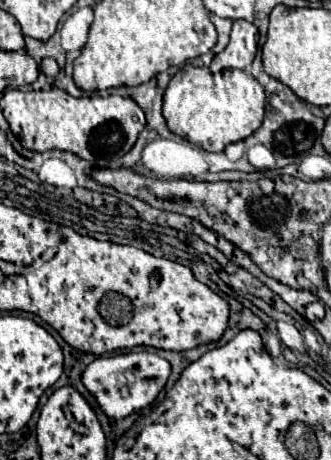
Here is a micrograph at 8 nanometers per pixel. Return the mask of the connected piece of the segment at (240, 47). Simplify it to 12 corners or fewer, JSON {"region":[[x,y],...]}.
{"region":[[235,20],[227,48],[211,62],[213,72],[247,68],[258,52],[258,29]]}

